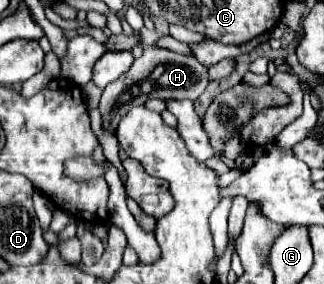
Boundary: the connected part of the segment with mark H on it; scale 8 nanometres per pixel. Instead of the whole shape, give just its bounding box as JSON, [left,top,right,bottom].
[99,45,209,133]

